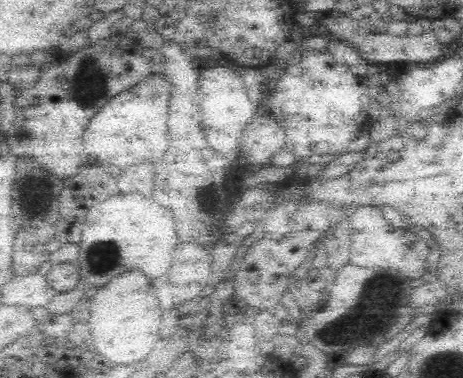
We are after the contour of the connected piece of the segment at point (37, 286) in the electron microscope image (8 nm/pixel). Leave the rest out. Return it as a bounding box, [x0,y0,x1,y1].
[2,272,52,308]

